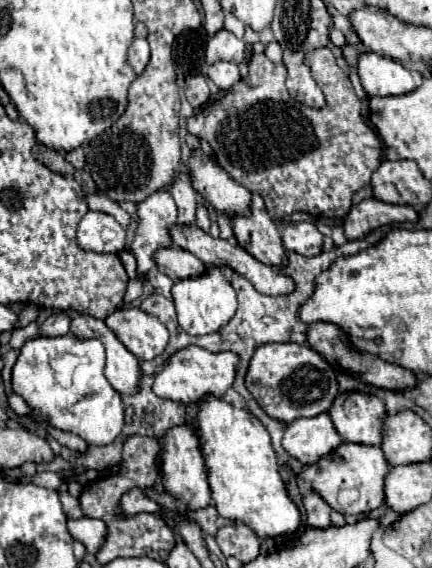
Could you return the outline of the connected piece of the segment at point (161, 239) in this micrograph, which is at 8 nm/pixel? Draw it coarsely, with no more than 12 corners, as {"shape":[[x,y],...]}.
{"shape":[[169,192],[137,204],[139,226],[129,252],[139,274],[155,250],[171,248],[177,206]]}

